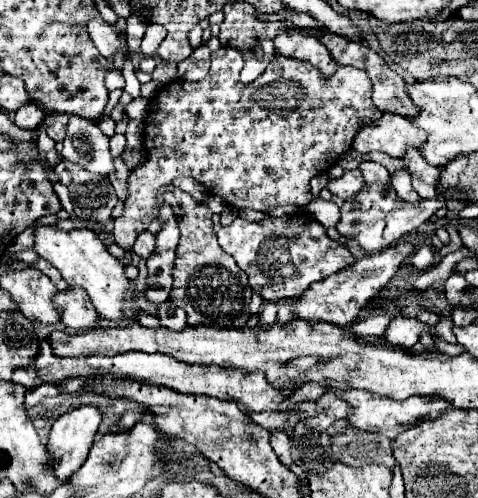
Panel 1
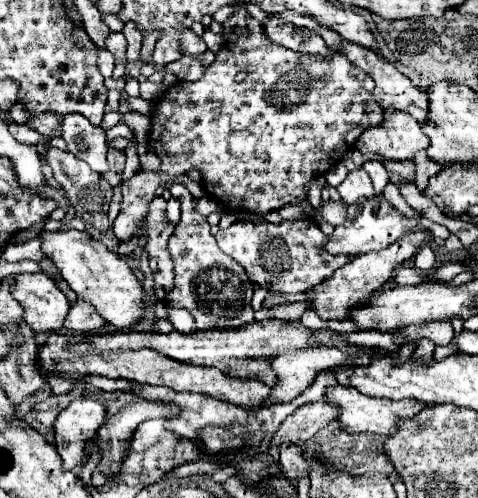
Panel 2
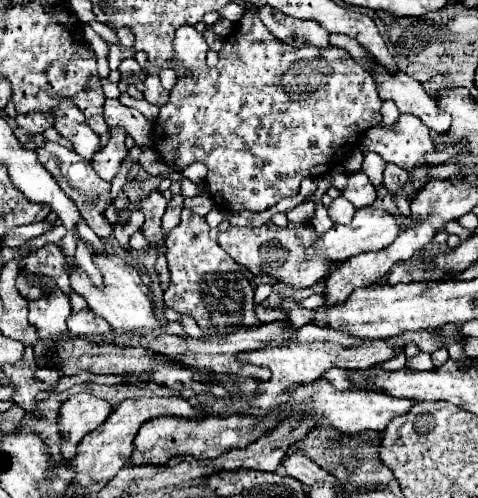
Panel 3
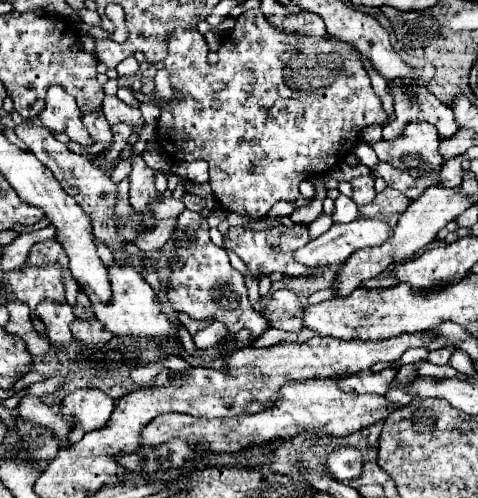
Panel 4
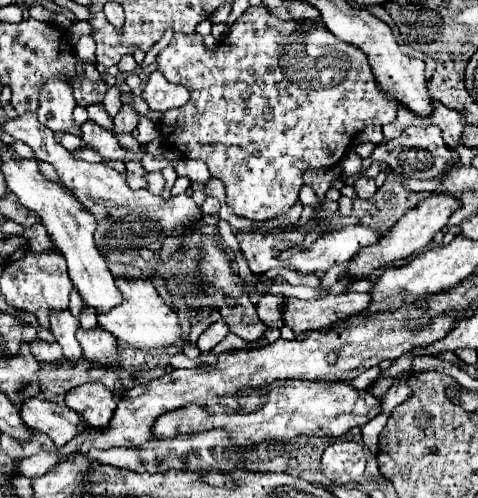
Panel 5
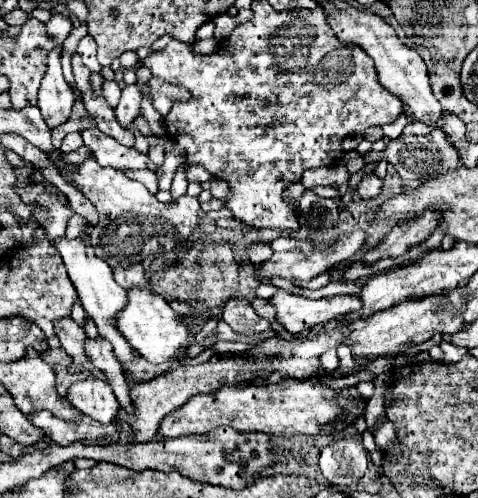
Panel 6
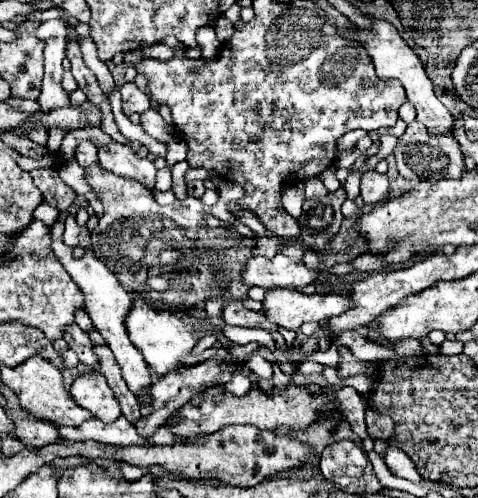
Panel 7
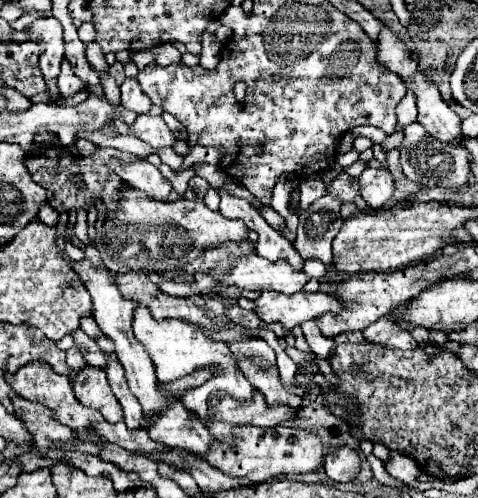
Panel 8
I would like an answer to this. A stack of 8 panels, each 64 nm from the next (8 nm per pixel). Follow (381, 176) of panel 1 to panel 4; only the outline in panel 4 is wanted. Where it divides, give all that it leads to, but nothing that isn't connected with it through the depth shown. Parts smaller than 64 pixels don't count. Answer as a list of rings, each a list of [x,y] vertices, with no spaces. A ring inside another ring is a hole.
[[[360,142],[360,144],[356,146],[356,154],[358,154],[360,162],[370,168],[370,174],[374,174],[374,172],[376,172],[376,166],[378,166],[378,162],[380,162],[378,156],[376,156],[376,152],[374,152],[366,142]]]

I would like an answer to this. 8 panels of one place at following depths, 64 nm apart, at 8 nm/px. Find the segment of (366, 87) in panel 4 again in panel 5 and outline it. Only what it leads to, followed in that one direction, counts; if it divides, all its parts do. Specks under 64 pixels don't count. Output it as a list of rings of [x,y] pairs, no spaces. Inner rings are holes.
[[[262,4],[250,6],[232,24],[228,38],[214,50],[204,48],[200,34],[174,34],[170,44],[156,56],[156,62],[168,82],[182,84],[190,92],[190,100],[182,108],[162,114],[162,146],[178,150],[184,158],[204,160],[212,178],[224,184],[226,204],[234,214],[254,222],[286,214],[298,200],[304,172],[336,166],[362,128],[384,126],[396,118],[396,100],[376,90],[368,58],[360,48],[338,40],[324,24],[282,22]]]

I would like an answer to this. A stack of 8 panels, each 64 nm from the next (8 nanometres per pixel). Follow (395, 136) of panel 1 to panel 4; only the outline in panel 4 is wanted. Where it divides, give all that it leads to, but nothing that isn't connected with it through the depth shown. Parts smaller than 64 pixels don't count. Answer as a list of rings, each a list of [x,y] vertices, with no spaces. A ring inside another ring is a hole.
[[[408,122],[398,138],[380,140],[370,146],[382,162],[388,162],[398,170],[406,170],[414,178],[440,170],[444,162],[438,154],[440,136],[436,126],[424,122]]]

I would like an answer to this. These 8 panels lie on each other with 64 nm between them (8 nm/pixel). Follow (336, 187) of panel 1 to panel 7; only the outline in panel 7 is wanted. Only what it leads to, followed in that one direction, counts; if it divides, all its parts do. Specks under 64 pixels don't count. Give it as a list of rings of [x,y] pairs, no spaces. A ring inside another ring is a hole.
[[[366,172],[360,182],[360,196],[366,204],[382,204],[388,198],[388,178],[386,174]]]

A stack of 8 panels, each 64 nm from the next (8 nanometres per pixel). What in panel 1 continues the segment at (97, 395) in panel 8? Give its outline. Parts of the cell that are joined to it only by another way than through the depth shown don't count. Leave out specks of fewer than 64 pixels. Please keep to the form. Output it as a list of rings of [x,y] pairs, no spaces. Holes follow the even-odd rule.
[[[82,406],[82,408],[70,410],[68,414],[60,416],[54,422],[50,438],[46,442],[46,448],[48,448],[48,454],[52,456],[52,470],[56,472],[58,480],[66,482],[84,464],[84,460],[88,458],[88,450],[94,444],[100,420],[102,420],[102,416],[100,416],[98,408],[94,408],[94,406]]]

